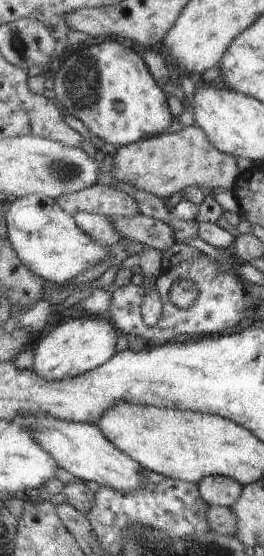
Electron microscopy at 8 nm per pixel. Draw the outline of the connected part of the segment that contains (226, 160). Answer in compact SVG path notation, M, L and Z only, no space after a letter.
M198 125L183 127L178 133L162 133L152 139L144 139L132 145L119 147L113 156L110 176L118 181L152 193L167 200L178 191L190 186L201 188L219 188L233 190L242 174L238 167L238 158L218 151L209 136Z

